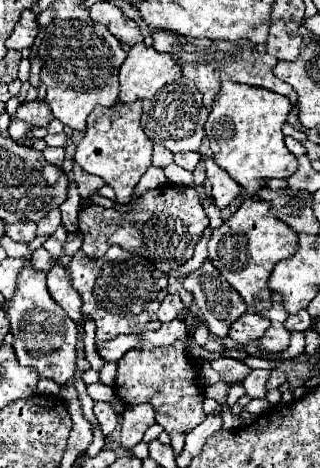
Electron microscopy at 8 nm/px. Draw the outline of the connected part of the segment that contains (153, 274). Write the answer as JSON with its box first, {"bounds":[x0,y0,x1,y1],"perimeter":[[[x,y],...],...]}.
{"bounds":[68,246,168,342],"perimeter":[[[112,246],[102,258],[88,258],[78,252],[68,266],[68,274],[72,286],[82,296],[82,312],[90,314],[96,322],[96,342],[108,342],[118,334],[158,330],[162,326],[156,312],[168,294],[168,276],[146,258],[130,254],[120,246]]]}

